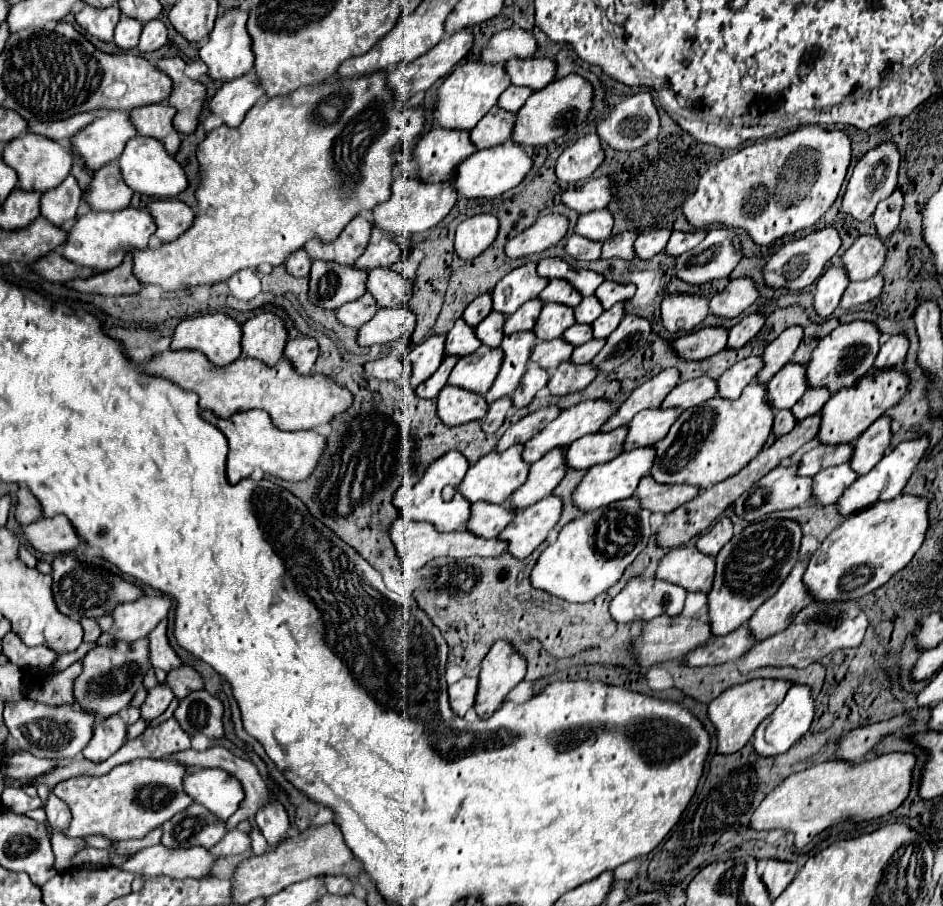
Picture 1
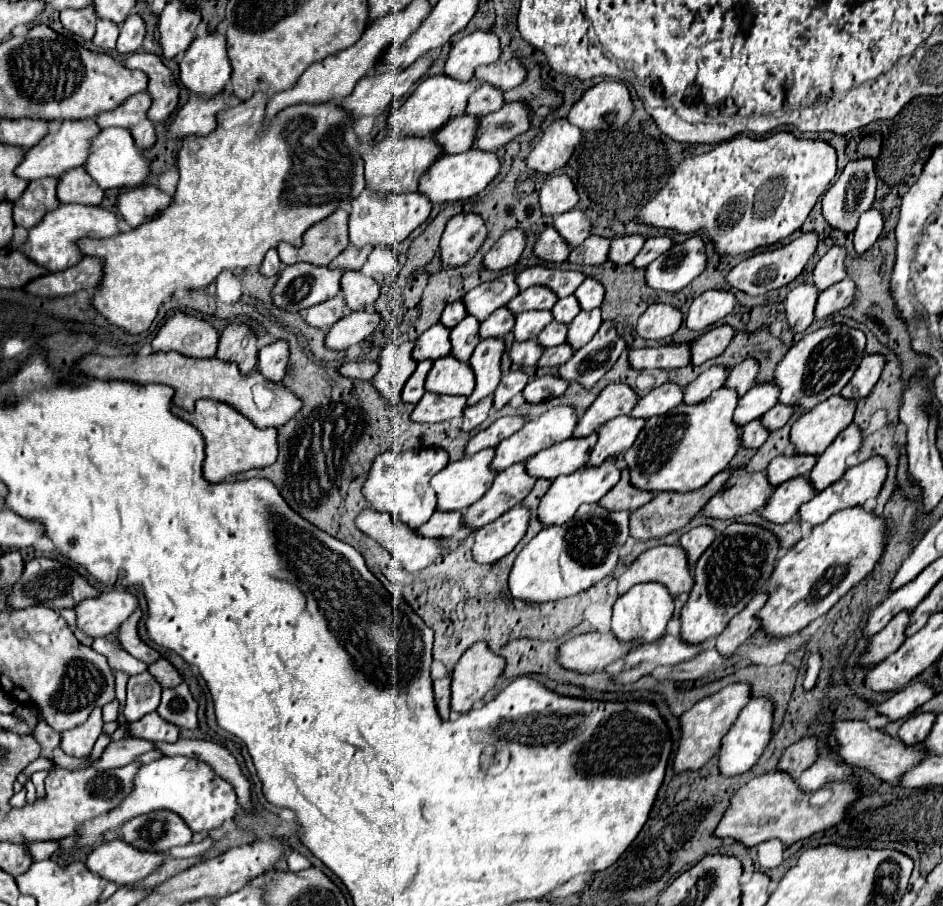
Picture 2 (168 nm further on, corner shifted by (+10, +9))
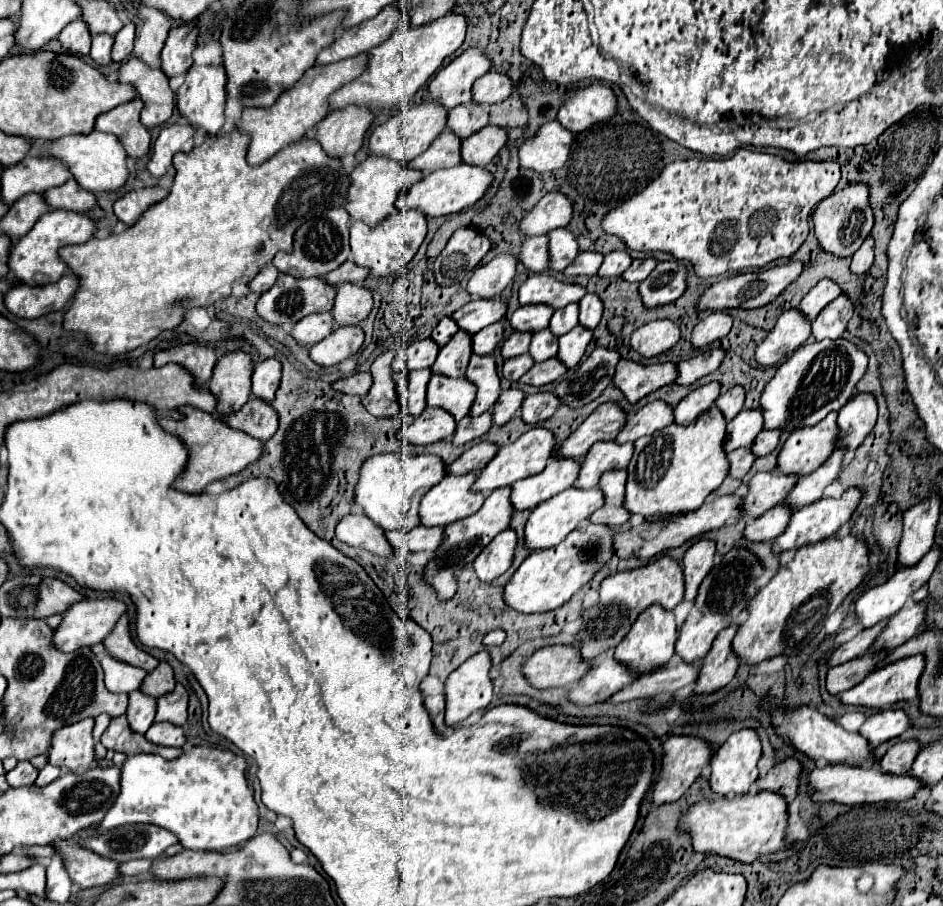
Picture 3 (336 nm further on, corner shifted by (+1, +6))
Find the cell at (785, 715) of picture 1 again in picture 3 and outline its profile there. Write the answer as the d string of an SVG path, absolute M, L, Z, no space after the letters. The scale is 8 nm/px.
M745 727L721 745L711 761L711 789L717 795L741 795L757 779L757 761L761 759L761 739L755 729Z

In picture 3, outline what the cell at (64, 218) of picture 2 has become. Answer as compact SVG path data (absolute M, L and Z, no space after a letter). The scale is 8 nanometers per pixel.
M61 209L49 211L35 223L35 227L25 237L13 243L11 255L9 255L9 269L21 283L27 283L27 285L55 283L69 271L67 263L63 263L63 259L59 257L59 249L65 245L89 241L95 235L95 229L97 229L95 221L85 213L61 211Z

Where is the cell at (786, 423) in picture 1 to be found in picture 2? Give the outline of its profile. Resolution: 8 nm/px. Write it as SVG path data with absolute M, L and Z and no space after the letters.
M752 420L740 430L742 448L760 448L768 438L768 430L760 424L760 420Z

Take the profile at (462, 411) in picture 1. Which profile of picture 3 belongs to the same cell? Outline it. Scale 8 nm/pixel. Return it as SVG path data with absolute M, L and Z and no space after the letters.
M427 407L401 435L413 445L435 443L441 439L451 439L455 433L457 421L441 407Z

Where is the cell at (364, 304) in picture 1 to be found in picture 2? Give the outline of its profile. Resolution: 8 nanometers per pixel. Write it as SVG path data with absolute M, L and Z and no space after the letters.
M336 296L336 298L330 298L328 302L308 308L304 314L304 322L312 328L320 328L326 332L334 322L338 322L344 316L344 310L346 308L344 308L342 296Z

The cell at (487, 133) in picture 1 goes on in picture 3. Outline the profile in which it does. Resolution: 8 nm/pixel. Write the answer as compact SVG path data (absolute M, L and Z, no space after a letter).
M445 127L441 135L429 145L429 149L421 153L417 159L413 159L409 167L431 173L437 169L455 167L459 163L461 163L461 137L453 135L453 131Z

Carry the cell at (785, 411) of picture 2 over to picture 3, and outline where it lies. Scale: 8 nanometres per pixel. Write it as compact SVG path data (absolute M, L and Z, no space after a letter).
M763 429L751 447L753 451L757 451L757 455L767 455L779 445L779 439L781 439L781 429Z

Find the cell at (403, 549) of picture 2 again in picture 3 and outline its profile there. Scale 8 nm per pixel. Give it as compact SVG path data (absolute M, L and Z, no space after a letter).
M361 511L341 519L341 523L337 525L337 537L349 545L363 547L375 555L393 557L393 547L385 539L383 527L379 527L371 519L365 519Z

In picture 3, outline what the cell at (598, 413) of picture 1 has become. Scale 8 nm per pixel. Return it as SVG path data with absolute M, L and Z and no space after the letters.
M545 427L529 429L515 443L503 445L497 451L497 455L487 463L487 467L481 469L473 489L477 489L477 491L493 491L493 489L503 487L503 485L513 485L517 479L525 479L529 475L535 475L535 473L543 471L547 459L553 455L555 445L557 445L557 437L555 437L555 433L551 429L545 429Z

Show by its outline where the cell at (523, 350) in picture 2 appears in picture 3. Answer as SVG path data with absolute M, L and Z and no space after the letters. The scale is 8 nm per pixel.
M523 353L519 357L511 357L503 365L503 375L511 381L519 381L531 367L533 367L533 357L529 353Z

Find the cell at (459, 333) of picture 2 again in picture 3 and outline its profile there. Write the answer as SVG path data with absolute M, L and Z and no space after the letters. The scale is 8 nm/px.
M457 331L453 339L439 351L437 363L433 363L433 373L447 375L447 377L465 377L469 359L473 355L473 341L471 333Z

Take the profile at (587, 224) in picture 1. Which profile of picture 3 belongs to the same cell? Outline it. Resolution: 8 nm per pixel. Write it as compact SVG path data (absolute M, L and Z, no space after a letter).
M561 227L557 231L549 233L549 255L551 255L551 269L563 271L567 265L573 263L573 259L579 253L577 237L571 229Z

